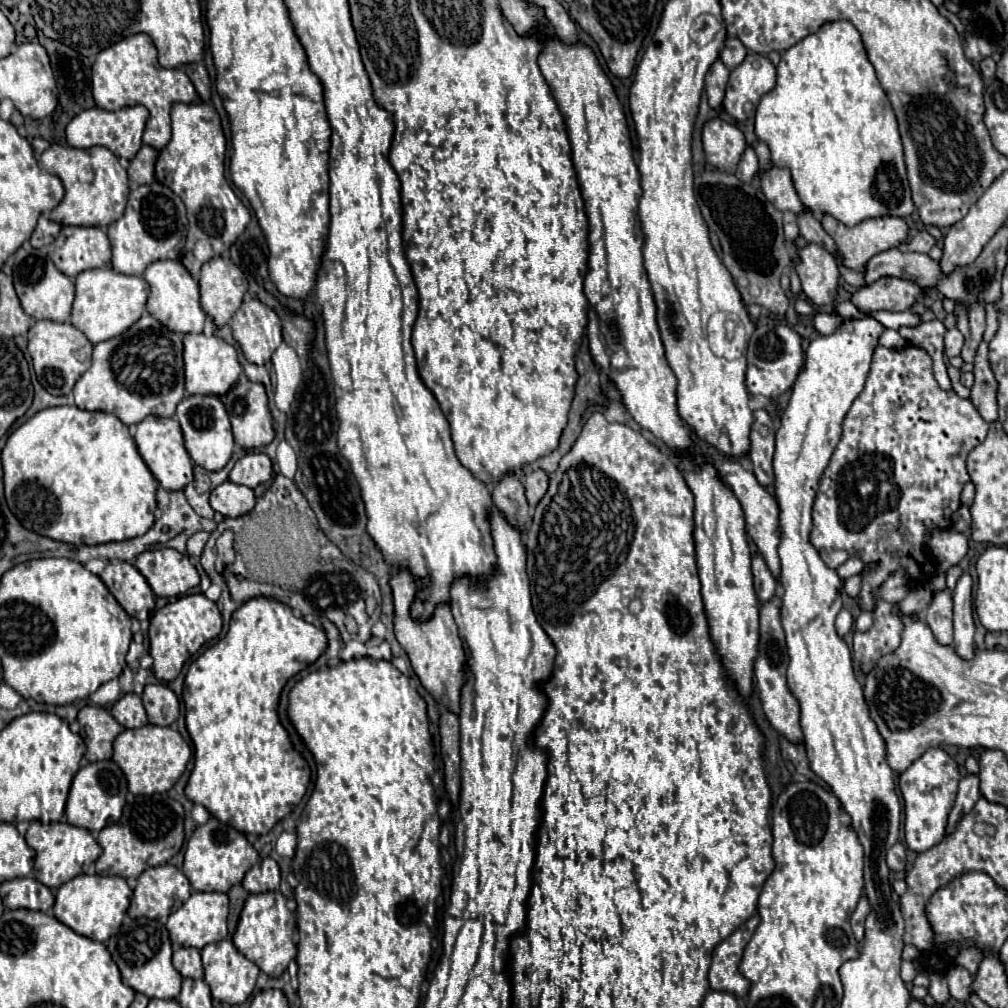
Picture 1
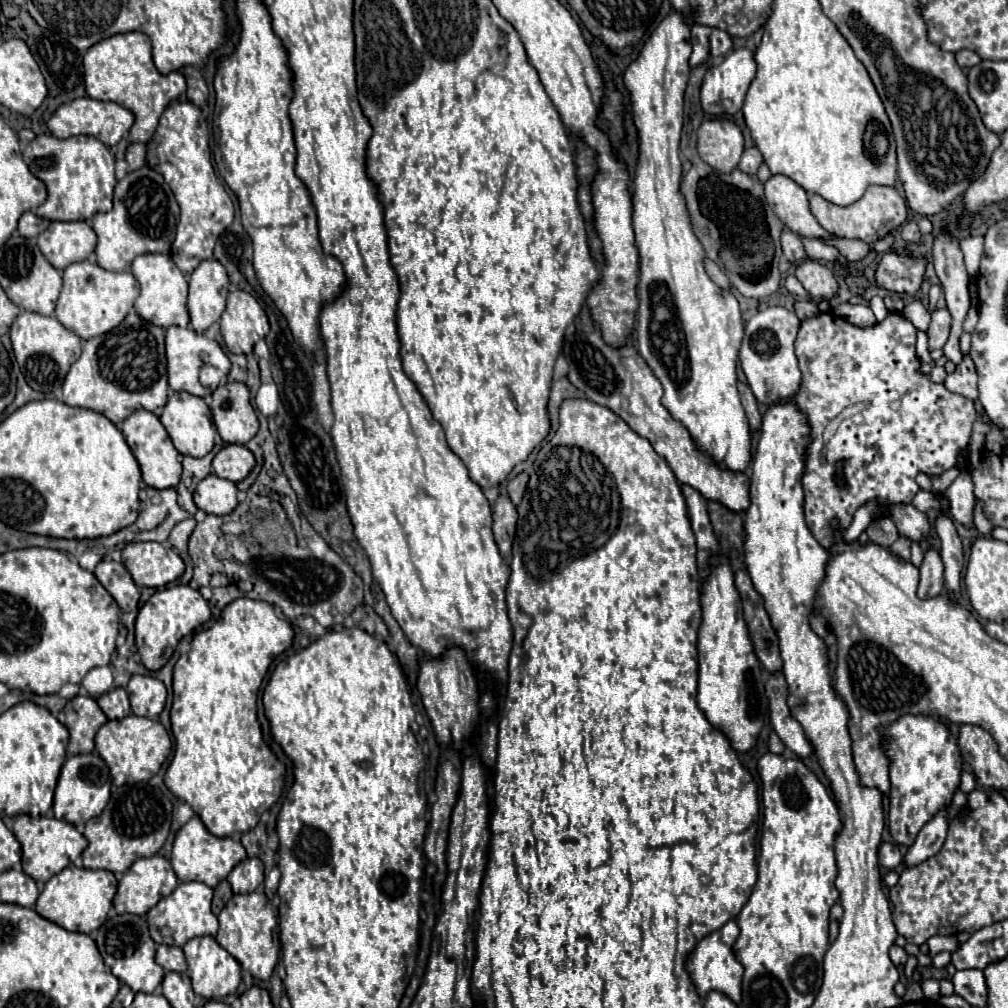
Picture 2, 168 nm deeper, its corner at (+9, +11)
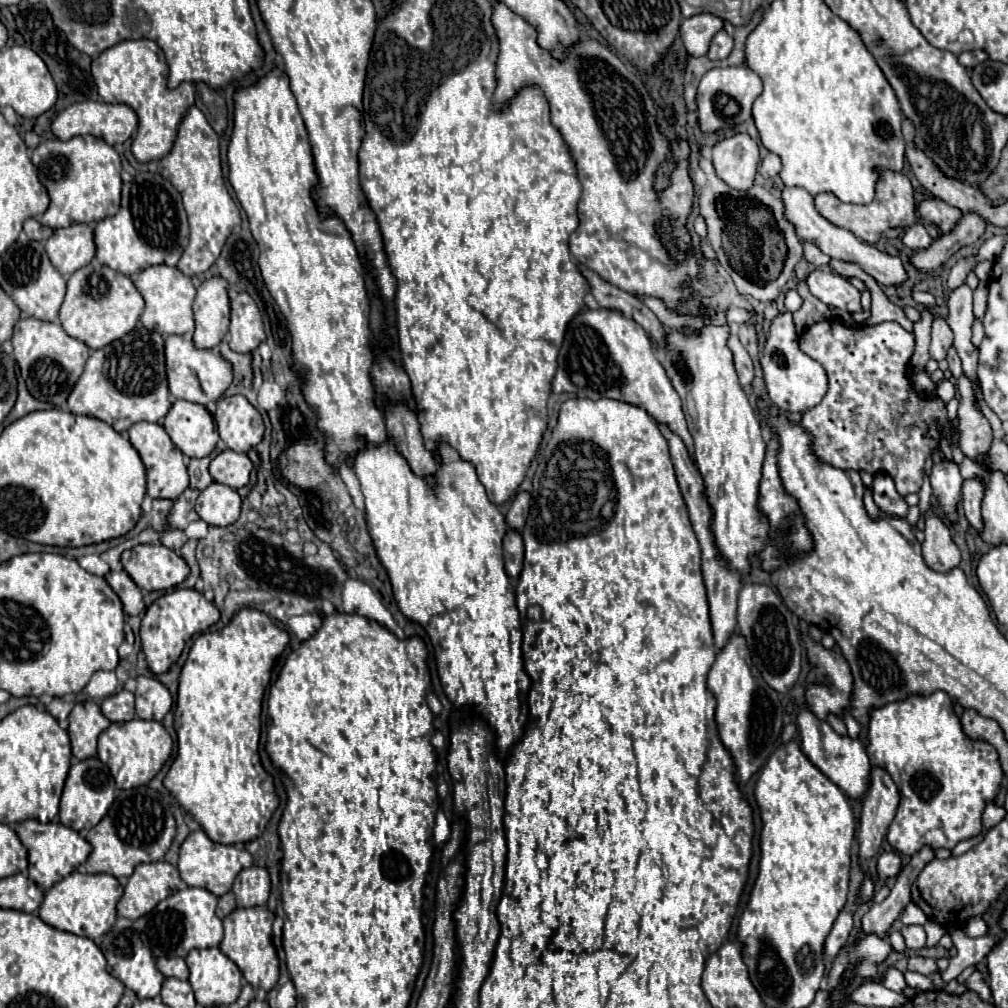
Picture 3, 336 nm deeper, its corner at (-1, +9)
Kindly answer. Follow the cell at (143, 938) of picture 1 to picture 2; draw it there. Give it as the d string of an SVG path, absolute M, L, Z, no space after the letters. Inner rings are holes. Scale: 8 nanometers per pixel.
M116 914L96 930L94 942L110 972L120 982L130 986L132 992L154 992L160 986L164 978L164 968L160 968L154 960L156 944L148 936L148 924L144 924L144 918L132 914Z

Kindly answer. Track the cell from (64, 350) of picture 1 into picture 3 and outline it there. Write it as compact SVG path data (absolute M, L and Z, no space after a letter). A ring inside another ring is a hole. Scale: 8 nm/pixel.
M20 318L16 322L12 346L30 394L38 400L54 404L56 408L66 408L66 398L84 370L90 348L84 342L68 336L58 322L44 322L38 318Z

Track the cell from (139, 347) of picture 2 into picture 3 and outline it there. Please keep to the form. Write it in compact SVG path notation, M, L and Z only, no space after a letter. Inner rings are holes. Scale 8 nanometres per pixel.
M142 324L120 340L94 350L68 396L68 408L72 414L100 418L114 426L116 432L124 432L142 420L162 422L170 406L164 338L154 330L146 330Z

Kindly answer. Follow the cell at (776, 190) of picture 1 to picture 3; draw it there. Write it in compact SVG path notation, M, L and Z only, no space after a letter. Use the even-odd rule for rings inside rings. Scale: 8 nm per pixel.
M798 186L792 188L784 188L782 190L782 202L784 202L784 214L786 220L796 228L796 234L800 240L804 242L812 242L816 244L824 254L828 254L830 258L838 258L838 260L848 260L848 262L856 262L862 266L864 272L868 272L872 278L876 278L878 284L900 284L906 280L906 272L902 266L902 260L896 256L890 256L886 252L880 252L876 246L870 246L866 242L862 242L860 238L856 238L850 230L846 228L838 228L834 224L830 224L824 216L818 214L818 210L814 208L814 196Z

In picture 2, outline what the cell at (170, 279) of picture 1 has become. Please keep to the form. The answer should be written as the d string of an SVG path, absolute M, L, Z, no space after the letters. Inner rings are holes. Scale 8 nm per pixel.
M142 254L132 262L132 274L140 284L140 296L134 302L134 310L140 318L156 324L160 328L180 326L186 328L190 324L190 316L186 310L186 296L188 296L188 282L184 274L172 264L168 254Z

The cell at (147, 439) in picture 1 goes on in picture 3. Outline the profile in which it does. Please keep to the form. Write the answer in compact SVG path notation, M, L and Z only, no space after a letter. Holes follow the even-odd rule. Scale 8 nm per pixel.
M136 422L128 430L132 446L138 450L148 476L148 496L152 498L170 498L176 500L188 486L188 470L184 464L184 454L174 446L164 426L156 422Z

